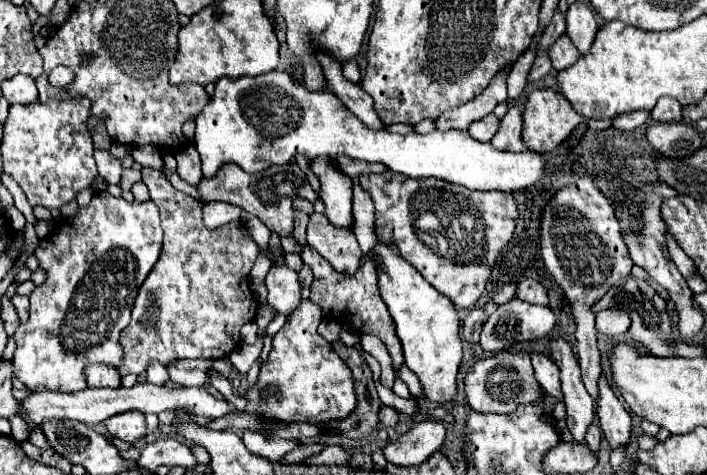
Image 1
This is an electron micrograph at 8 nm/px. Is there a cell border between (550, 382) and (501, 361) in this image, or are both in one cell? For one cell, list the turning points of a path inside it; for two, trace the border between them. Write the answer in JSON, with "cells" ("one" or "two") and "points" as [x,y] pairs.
{"cells":"two","points":[[531,355],[531,363],[534,367],[536,380],[538,380],[538,384],[540,384],[540,388],[542,389],[545,396]]}

